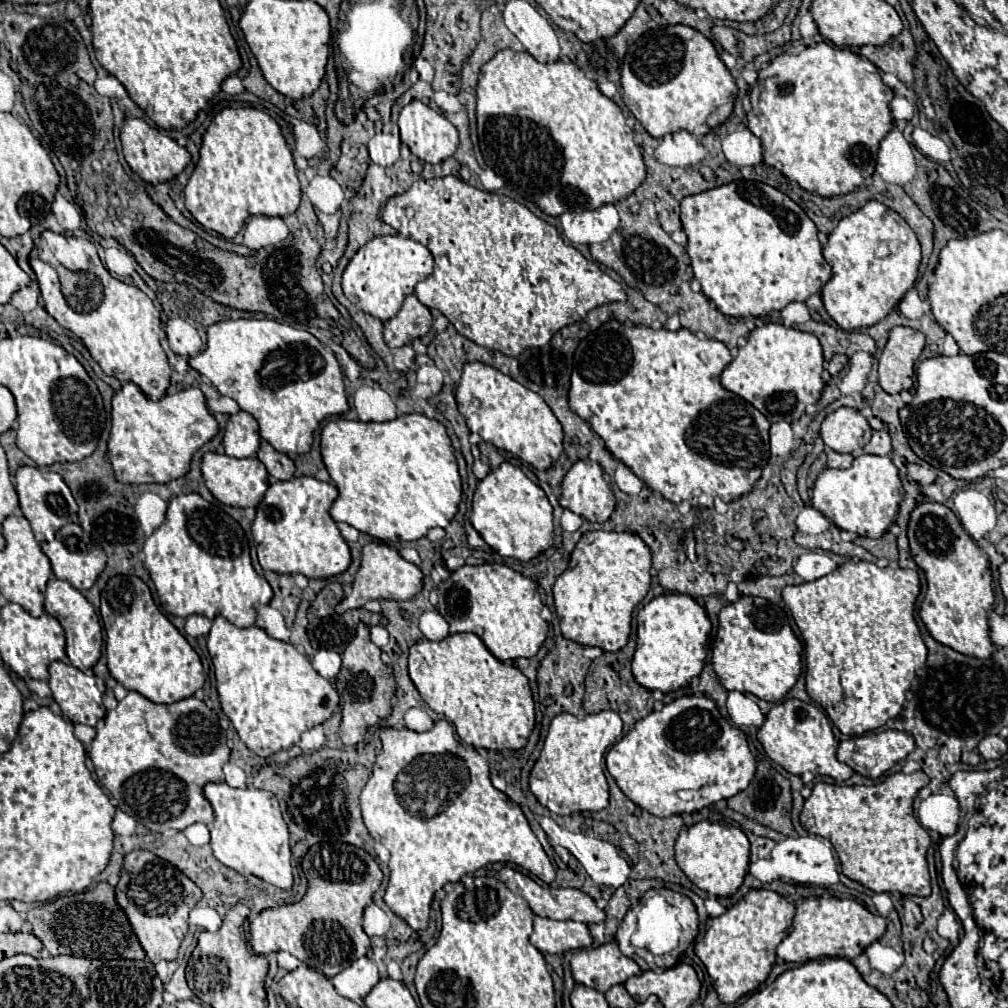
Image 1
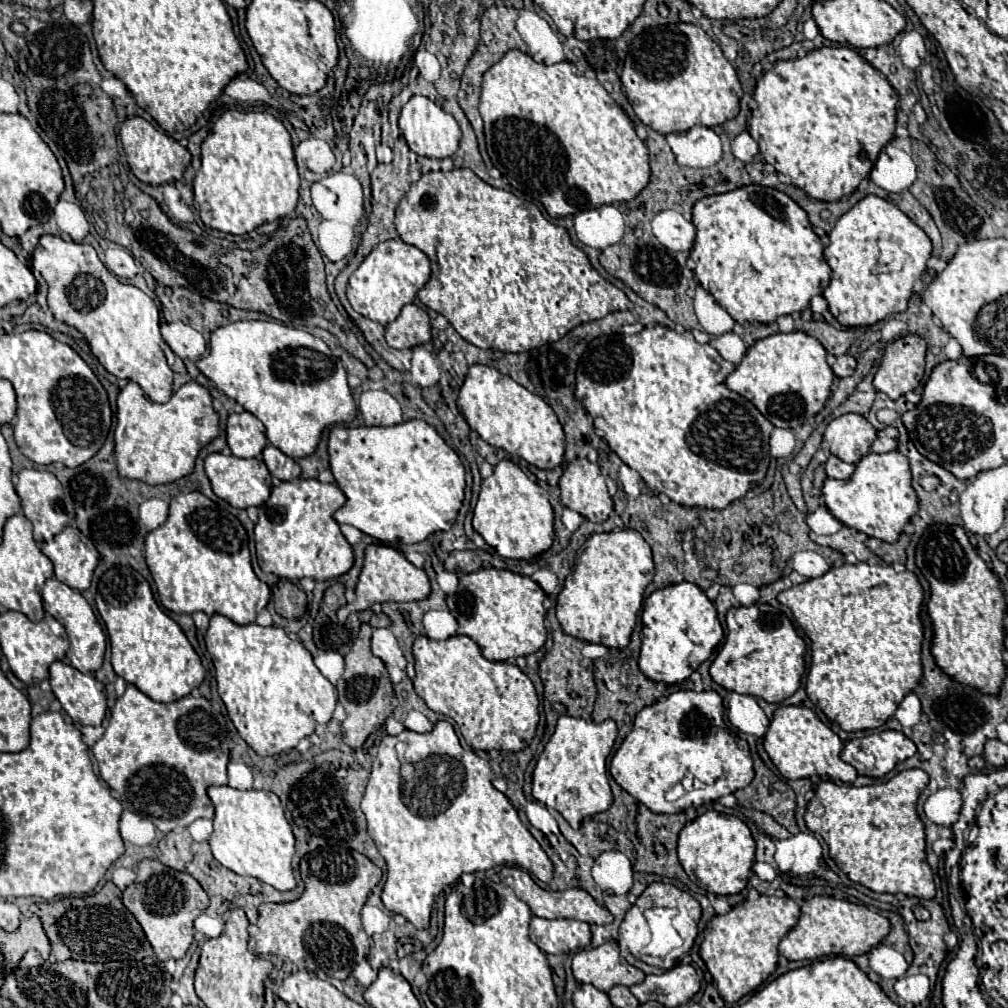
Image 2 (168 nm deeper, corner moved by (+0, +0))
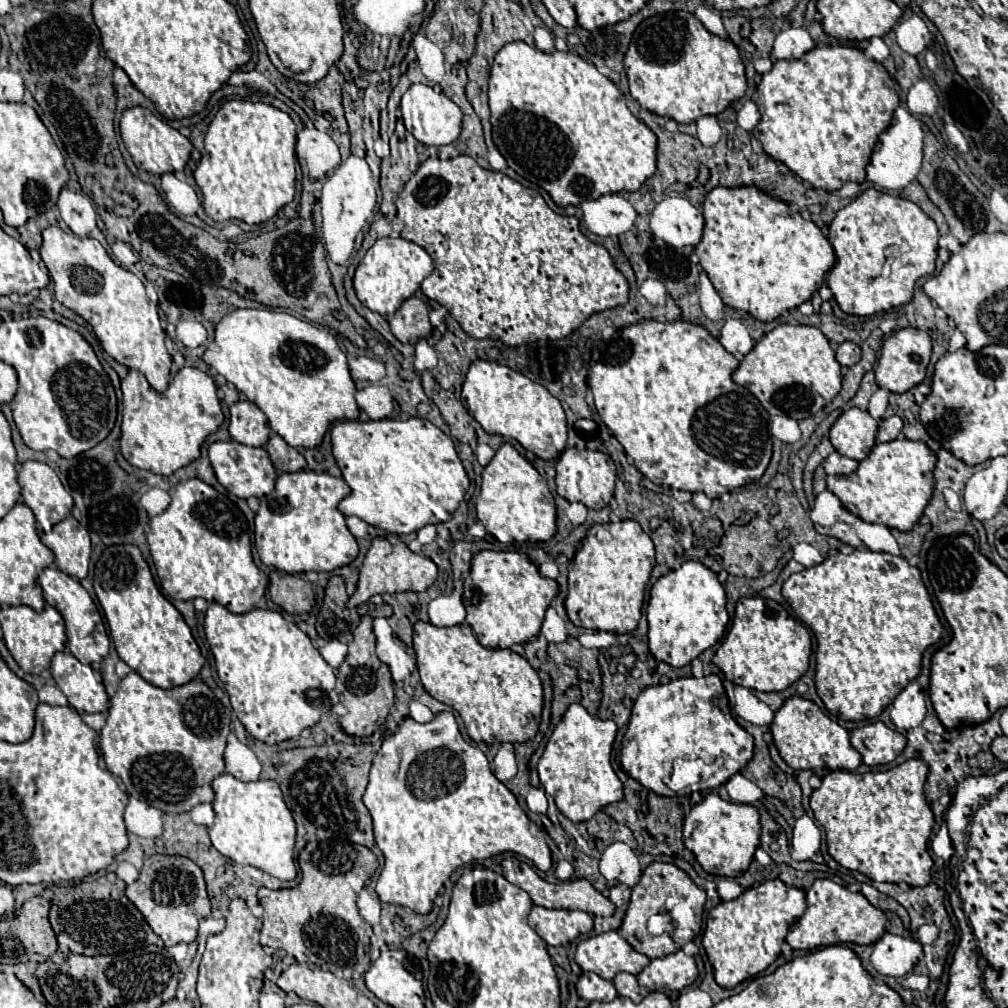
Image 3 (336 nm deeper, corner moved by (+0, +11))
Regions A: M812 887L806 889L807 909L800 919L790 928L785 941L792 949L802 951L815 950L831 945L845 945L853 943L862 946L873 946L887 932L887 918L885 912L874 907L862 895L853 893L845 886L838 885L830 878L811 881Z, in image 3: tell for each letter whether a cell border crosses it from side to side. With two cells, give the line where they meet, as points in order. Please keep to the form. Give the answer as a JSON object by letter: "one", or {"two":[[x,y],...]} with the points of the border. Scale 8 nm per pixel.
{"A":"one"}

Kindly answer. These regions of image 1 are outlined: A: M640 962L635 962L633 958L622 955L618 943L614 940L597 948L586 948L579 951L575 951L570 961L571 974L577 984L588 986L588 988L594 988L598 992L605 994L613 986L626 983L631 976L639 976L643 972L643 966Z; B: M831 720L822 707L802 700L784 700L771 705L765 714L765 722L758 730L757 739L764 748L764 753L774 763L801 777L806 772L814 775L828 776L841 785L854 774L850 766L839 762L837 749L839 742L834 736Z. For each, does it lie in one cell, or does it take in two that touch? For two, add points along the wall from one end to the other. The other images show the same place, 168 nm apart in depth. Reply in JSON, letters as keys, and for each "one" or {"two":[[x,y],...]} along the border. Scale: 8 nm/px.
{"A":"one","B":"one"}

